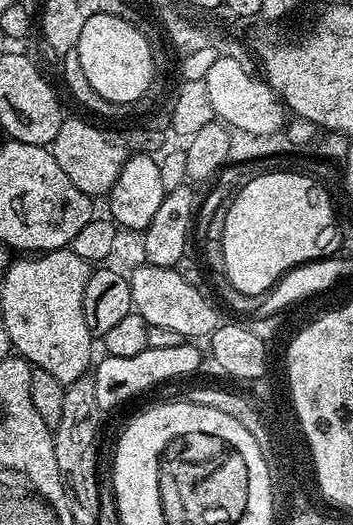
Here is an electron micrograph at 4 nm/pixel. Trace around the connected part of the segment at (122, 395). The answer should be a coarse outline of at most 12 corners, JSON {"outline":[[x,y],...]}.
{"outline":[[194,343],[103,356],[93,366],[103,411],[199,372]]}

